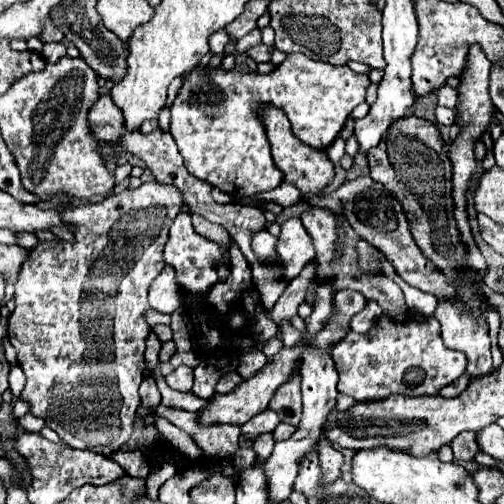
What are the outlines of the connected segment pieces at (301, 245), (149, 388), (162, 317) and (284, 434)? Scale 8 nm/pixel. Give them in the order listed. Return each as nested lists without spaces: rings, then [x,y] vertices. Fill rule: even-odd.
[[[291,218],[281,225],[278,237],[278,254],[286,268],[286,280],[300,274],[302,266],[314,258],[314,242],[306,232],[300,218]]]
[[[144,378],[140,384],[140,400],[144,408],[158,408],[160,406],[160,392],[156,388],[154,378]]]
[[[149,309],[145,313],[144,319],[151,327],[154,327],[157,324],[168,324],[169,325],[171,322],[170,315],[159,313],[159,312],[152,310],[152,309]]]
[[[280,422],[273,432],[276,442],[287,440],[294,434],[296,428],[292,425]]]

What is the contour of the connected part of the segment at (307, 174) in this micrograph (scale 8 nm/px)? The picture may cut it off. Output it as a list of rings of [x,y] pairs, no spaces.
[[[262,106],[260,118],[262,118],[262,124],[266,128],[266,136],[268,136],[270,148],[272,148],[272,160],[284,172],[284,182],[290,182],[290,184],[298,186],[304,196],[318,194],[332,180],[332,176],[334,176],[334,164],[330,162],[330,158],[326,156],[326,152],[324,150],[316,150],[316,148],[304,144],[302,140],[298,140],[292,134],[288,116],[280,108]]]

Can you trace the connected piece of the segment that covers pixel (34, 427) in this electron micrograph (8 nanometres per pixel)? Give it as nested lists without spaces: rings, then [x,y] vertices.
[[[26,414],[26,416],[18,418],[18,424],[22,424],[28,432],[40,432],[46,426],[46,422],[42,418],[36,418],[32,414]]]

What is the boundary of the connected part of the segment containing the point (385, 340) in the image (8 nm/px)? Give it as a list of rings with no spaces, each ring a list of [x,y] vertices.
[[[382,316],[372,330],[366,334],[358,332],[348,332],[334,348],[332,356],[336,362],[336,370],[340,374],[338,380],[338,392],[352,396],[356,402],[376,402],[384,400],[392,394],[404,394],[404,396],[428,396],[428,394],[438,394],[440,388],[448,386],[456,378],[460,378],[466,370],[466,356],[462,352],[454,352],[442,344],[438,320],[434,316],[430,318],[420,318],[420,316]]]

